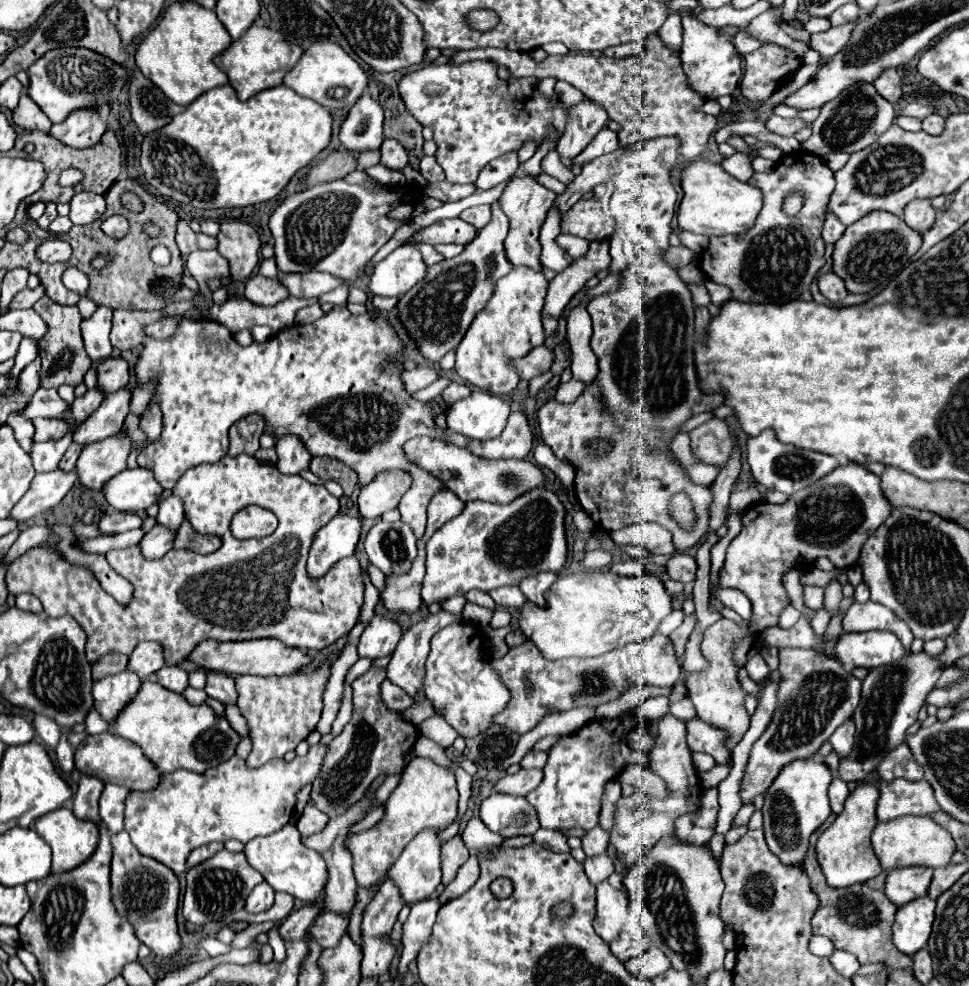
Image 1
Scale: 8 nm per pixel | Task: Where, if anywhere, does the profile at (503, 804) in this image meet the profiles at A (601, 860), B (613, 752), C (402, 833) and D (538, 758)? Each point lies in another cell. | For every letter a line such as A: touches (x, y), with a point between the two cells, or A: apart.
A: apart
B: touches (534, 810)
C: apart
D: apart

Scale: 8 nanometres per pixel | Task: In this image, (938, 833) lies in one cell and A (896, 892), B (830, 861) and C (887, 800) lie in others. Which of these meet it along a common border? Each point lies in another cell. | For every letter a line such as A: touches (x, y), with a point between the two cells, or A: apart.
A: touches (909, 866)
B: touches (873, 848)
C: touches (903, 816)

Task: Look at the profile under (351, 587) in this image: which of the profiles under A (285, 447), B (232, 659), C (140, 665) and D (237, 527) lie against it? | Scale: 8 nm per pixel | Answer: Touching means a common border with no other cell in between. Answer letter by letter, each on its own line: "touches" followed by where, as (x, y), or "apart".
A: touches (285, 473)
B: touches (247, 640)
C: touches (151, 640)
D: touches (254, 538)

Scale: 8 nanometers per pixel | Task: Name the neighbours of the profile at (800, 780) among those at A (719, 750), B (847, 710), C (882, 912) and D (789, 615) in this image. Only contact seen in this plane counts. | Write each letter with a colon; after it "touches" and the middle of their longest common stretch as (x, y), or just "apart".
A: apart
B: touches (786, 765)
C: touches (808, 848)
D: apart

